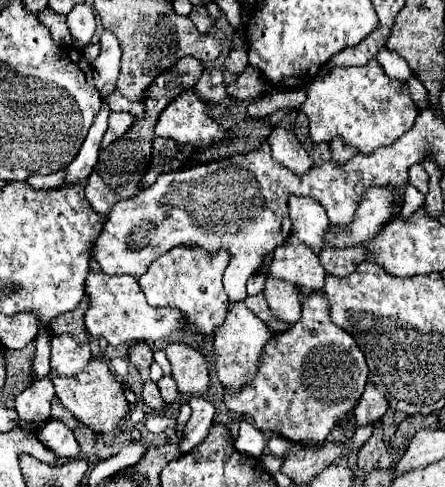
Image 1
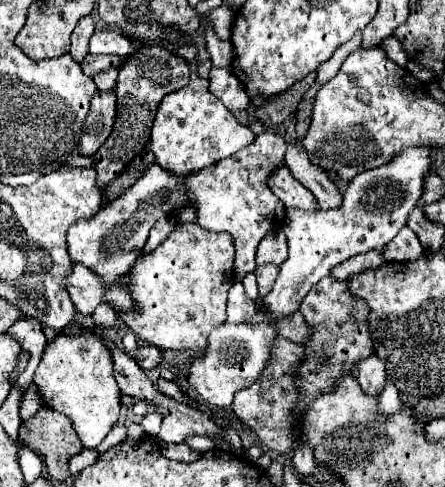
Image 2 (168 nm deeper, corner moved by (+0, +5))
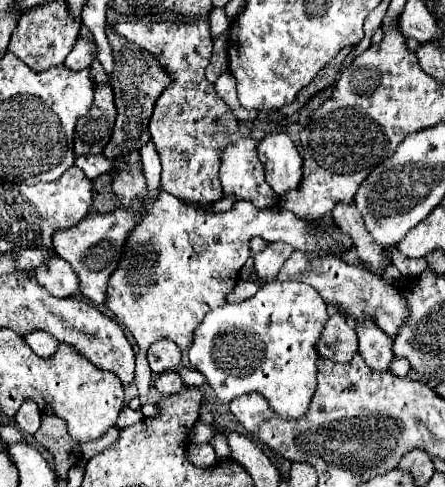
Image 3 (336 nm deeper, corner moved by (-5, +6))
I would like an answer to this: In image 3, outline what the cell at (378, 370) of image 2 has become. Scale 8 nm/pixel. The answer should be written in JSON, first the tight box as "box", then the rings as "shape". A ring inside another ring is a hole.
{"box":[357,321,393,373],"shape":[[[373,321],[359,323],[357,335],[359,335],[359,355],[365,359],[369,369],[377,373],[389,371],[389,365],[393,361],[393,351],[391,351],[393,341],[381,329],[377,329]]]}

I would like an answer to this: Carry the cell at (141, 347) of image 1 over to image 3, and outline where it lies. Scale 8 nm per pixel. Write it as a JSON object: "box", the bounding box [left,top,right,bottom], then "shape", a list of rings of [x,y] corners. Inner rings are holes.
{"box":[147,339,181,373],"shape":[[[163,339],[163,341],[157,341],[149,347],[147,359],[149,359],[149,367],[153,373],[165,373],[165,371],[171,371],[179,365],[181,351],[177,349],[177,345]]]}

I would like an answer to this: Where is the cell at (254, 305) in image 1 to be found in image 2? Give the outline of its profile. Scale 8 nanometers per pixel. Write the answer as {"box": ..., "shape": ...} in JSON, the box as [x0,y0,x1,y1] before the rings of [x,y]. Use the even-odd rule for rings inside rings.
{"box":[278,312,310,344],"shape":[[[296,312],[294,316],[288,316],[288,318],[282,318],[278,322],[278,328],[280,328],[280,334],[290,340],[290,342],[296,342],[296,344],[302,344],[310,338],[310,326],[306,324],[304,316],[300,312]]]}

